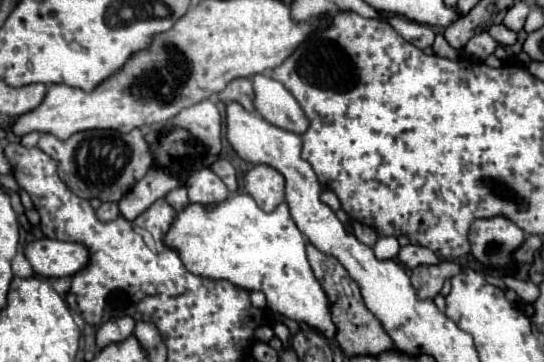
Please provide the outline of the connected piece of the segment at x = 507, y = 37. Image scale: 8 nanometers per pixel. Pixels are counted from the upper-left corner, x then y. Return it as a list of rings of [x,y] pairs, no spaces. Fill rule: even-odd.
[[[499,24],[499,26],[491,26],[487,32],[489,32],[499,44],[513,44],[513,42],[517,40],[517,34],[511,32],[511,30],[507,30],[503,24]]]

